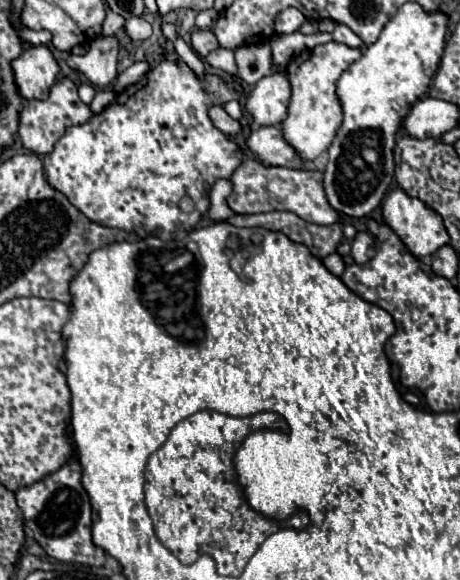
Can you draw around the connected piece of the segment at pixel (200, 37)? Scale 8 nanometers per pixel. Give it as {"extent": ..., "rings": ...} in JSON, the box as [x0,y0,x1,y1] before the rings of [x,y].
{"extent":[191,30,219,56],"rings":[[[195,30],[191,34],[191,46],[193,50],[197,50],[201,56],[207,56],[209,52],[213,52],[215,48],[219,48],[219,42],[215,38],[215,34],[211,30]]]}

